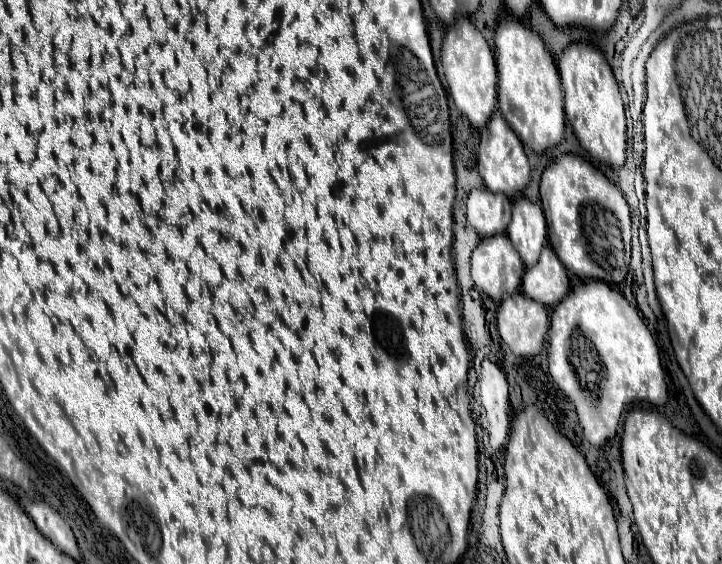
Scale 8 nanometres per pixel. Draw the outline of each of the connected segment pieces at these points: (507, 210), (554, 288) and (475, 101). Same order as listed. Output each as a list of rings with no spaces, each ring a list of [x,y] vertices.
[[[486,187],[472,189],[466,203],[466,215],[480,237],[506,233],[512,219],[512,201],[502,193],[492,193]]]
[[[546,245],[540,253],[540,259],[534,267],[526,269],[522,279],[522,293],[542,305],[556,305],[568,293],[570,279],[566,267],[558,255],[554,255],[552,247]]]
[[[470,17],[458,19],[458,23],[446,29],[442,41],[442,67],[456,107],[470,119],[474,127],[482,129],[488,123],[490,115],[496,111],[496,61],[490,45],[474,27]]]

